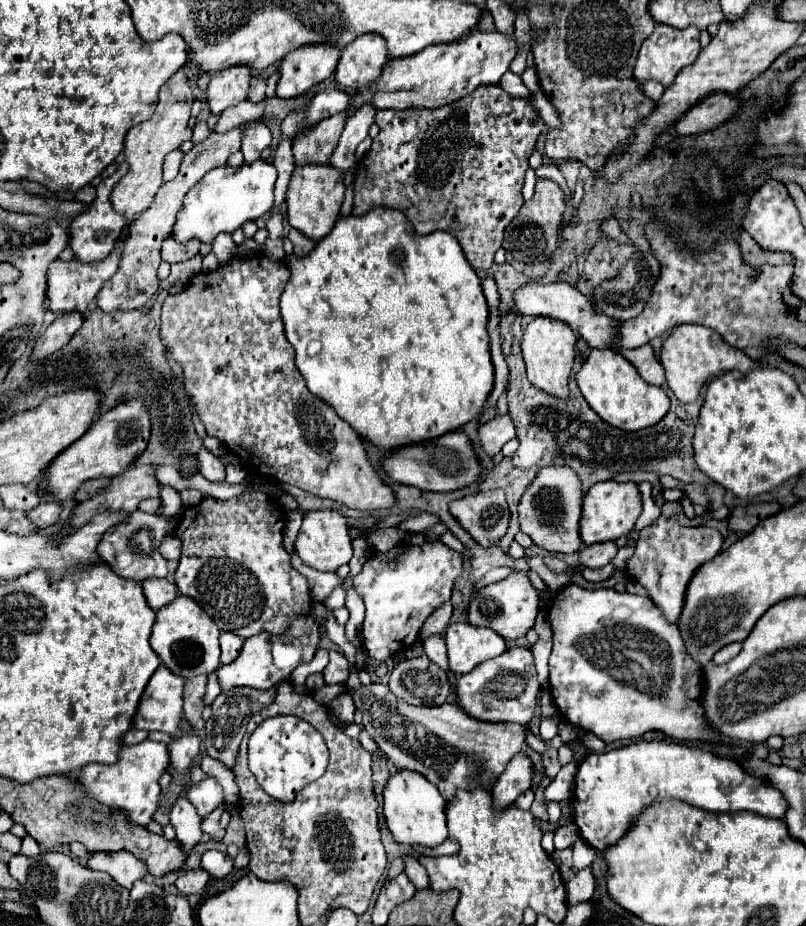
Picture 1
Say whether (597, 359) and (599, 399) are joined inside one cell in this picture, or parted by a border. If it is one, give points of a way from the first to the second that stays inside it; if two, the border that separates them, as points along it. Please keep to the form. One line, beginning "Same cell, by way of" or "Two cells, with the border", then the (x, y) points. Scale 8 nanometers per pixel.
Same cell, by way of (597, 379)

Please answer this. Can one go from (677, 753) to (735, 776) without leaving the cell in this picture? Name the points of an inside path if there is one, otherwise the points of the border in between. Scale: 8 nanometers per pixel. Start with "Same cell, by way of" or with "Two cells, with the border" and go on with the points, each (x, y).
Same cell, by way of (688, 755), (700, 774), (718, 770)

